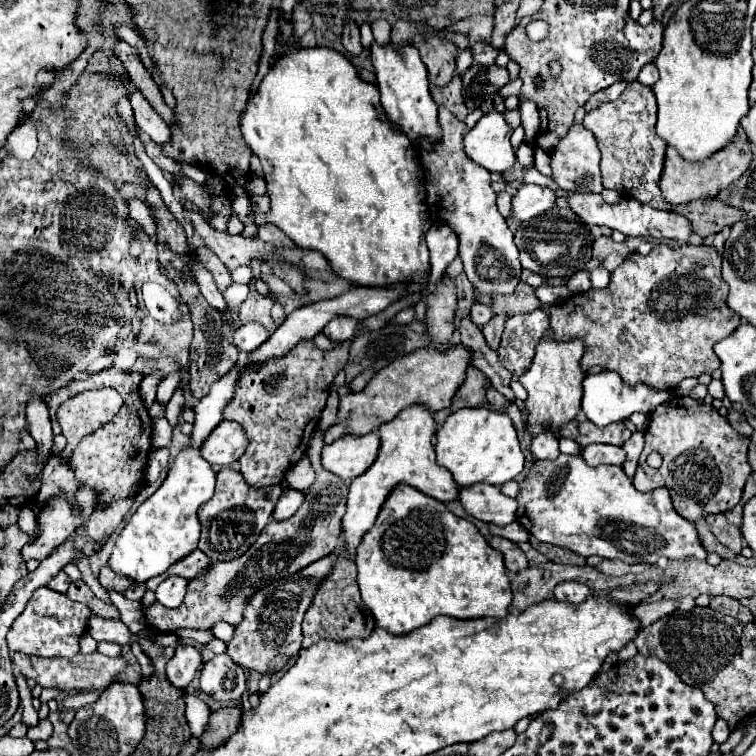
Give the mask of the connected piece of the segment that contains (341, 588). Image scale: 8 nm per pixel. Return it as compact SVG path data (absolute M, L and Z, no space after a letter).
M340 560L340 564L334 566L330 576L322 582L320 590L314 596L312 606L308 608L304 622L302 622L302 632L304 632L304 642L302 648L310 648L322 638L330 640L348 640L348 638L368 638L374 630L374 618L368 608L364 608L364 602L358 592L358 582L356 582L356 564L352 560Z

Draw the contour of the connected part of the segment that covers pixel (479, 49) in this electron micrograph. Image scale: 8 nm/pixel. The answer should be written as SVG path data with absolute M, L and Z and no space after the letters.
M476 42L472 46L472 54L474 54L474 62L478 64L484 64L484 66L490 66L494 64L496 56L498 56L498 48L494 48L490 42Z

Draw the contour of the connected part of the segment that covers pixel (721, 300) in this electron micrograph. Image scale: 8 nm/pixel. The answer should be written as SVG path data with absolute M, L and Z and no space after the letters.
M658 244L654 246L648 254L632 254L628 256L610 276L610 284L602 290L588 290L584 294L574 294L570 296L566 302L562 304L554 304L550 306L550 332L552 332L552 338L554 340L570 340L570 338L580 338L584 340L584 356L580 360L580 368L584 372L588 372L590 366L602 366L606 370L614 370L620 374L620 378L630 384L630 386L636 386L636 384L646 384L646 386L652 386L656 390L664 390L664 386L668 388L676 388L684 378L688 376L700 376L700 374L712 374L718 366L720 366L720 360L718 356L714 354L712 346L730 336L738 324L740 324L740 316L736 316L734 310L728 310L728 304L726 304L726 298L728 298L728 284L724 282L722 278L722 256L718 254L718 250L714 250L712 246L706 246L706 244L700 244L700 246L692 246L692 244L682 244L680 248L670 248L666 244Z

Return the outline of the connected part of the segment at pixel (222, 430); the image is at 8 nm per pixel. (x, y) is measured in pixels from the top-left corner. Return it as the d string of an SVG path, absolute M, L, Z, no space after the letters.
M222 420L200 446L200 454L210 464L230 466L244 454L246 446L248 446L248 438L242 426L230 420Z

